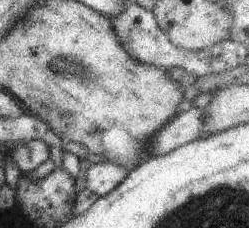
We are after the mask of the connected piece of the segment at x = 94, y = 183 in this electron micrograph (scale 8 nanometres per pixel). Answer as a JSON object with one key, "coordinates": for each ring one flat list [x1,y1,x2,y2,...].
{"coordinates":[[110,161,91,164,85,172,86,188,98,196,106,195,126,177,128,170]]}

